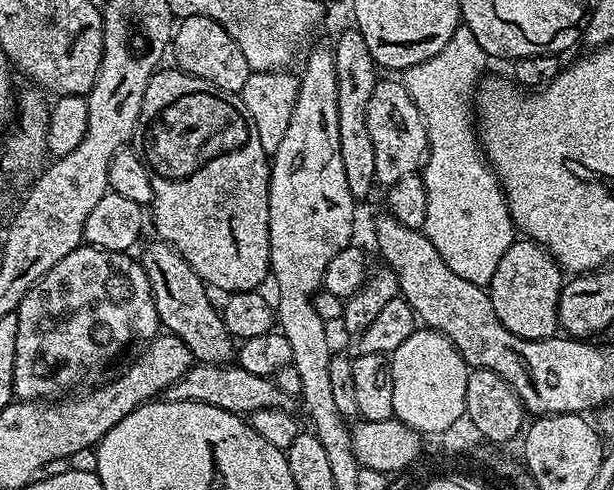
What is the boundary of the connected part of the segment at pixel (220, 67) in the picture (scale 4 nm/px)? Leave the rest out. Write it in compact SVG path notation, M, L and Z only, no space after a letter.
M186 16L175 25L171 55L176 55L175 67L181 72L188 72L203 80L209 80L227 92L239 94L246 86L250 69L246 62L246 54L238 50L238 42L226 34L226 30L214 18L205 16Z

